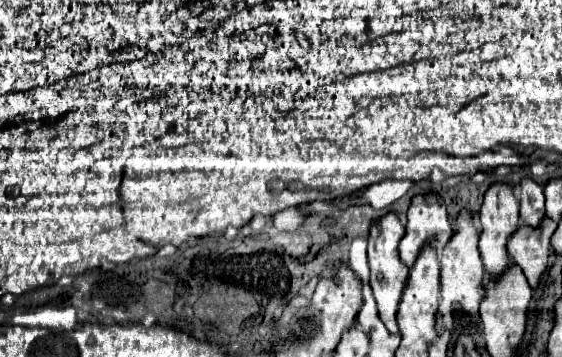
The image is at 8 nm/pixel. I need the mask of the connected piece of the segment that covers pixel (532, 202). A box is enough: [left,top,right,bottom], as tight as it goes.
[520,177,544,229]

